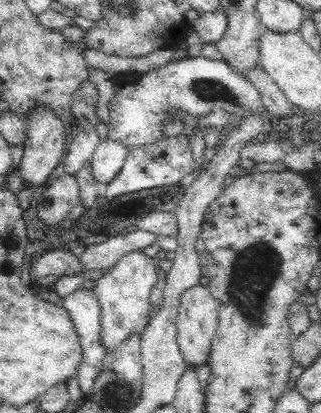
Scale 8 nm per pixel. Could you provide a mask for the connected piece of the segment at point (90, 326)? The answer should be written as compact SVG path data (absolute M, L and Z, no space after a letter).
M81 289L65 297L64 306L73 321L83 346L83 363L77 373L77 382L84 394L91 393L95 379L99 377L106 349L101 338L102 308L93 290Z

